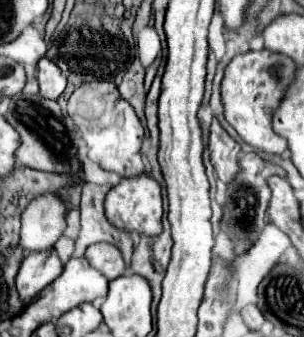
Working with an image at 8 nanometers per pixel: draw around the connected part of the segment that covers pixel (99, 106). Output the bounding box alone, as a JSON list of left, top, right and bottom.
[67,81,145,177]

